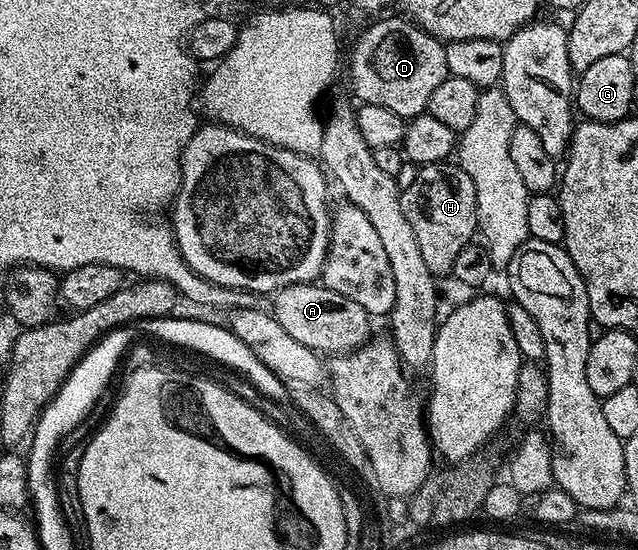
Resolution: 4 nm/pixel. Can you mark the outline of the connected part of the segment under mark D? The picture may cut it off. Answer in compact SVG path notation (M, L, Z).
M384 18L369 22L372 24L357 37L352 52L347 52L348 79L361 104L382 105L407 121L427 112L430 93L449 76L445 44L407 18Z

